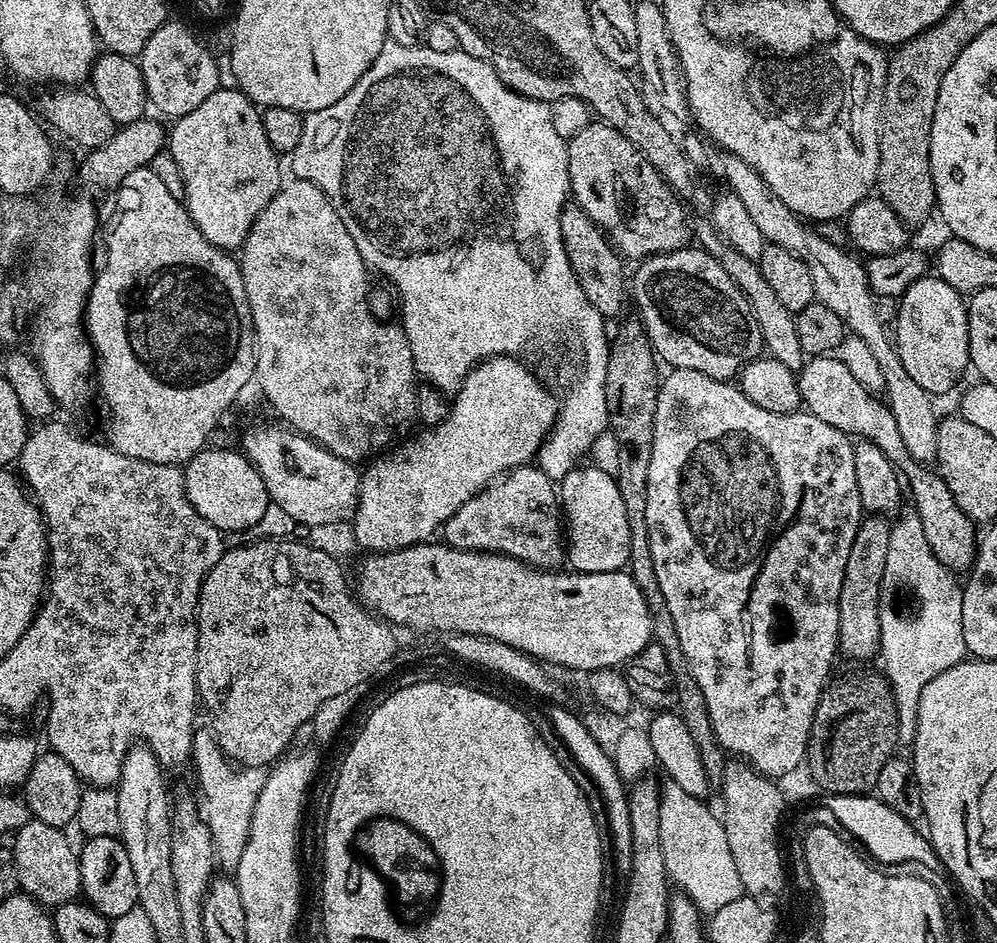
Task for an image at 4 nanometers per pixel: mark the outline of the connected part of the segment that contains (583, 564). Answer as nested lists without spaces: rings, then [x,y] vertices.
[[[595,466],[584,467],[572,468],[558,481],[562,520],[566,525],[567,563],[578,572],[621,571],[630,558],[630,533],[616,477]]]

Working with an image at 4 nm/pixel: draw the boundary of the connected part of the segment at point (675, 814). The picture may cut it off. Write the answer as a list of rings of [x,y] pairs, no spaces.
[[[668,782],[659,789],[660,809],[659,825],[661,826],[662,852],[665,855],[666,870],[669,877],[684,876],[683,891],[692,899],[701,913],[711,914],[722,910],[726,902],[734,902],[744,892],[738,878],[738,866],[734,866],[734,854],[730,854],[730,842],[726,842],[726,830],[721,817],[716,816],[704,805],[705,801],[698,796],[686,794],[679,786]]]

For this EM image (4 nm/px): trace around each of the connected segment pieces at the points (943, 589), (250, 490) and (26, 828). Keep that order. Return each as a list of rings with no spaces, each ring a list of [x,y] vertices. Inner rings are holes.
[[[914,510],[901,511],[895,517],[891,525],[890,544],[887,547],[884,583],[890,589],[909,588],[916,599],[916,609],[907,616],[896,608],[881,607],[881,638],[878,651],[878,660],[881,660],[884,677],[892,688],[898,710],[898,738],[900,744],[911,745],[916,733],[916,719],[918,718],[918,698],[922,698],[922,690],[926,690],[926,682],[938,678],[946,670],[950,670],[956,664],[968,656],[966,638],[962,638],[962,594],[964,589],[961,581],[956,581],[957,573],[947,568],[930,550],[930,542],[926,542],[926,530],[922,530],[922,522]]]
[[[205,446],[188,459],[183,465],[184,488],[186,498],[190,498],[190,506],[210,522],[221,534],[228,532],[247,533],[269,504],[266,482],[262,482],[262,474],[251,464],[243,451],[232,448],[212,448]]]
[[[33,818],[28,822],[15,829],[16,841],[10,844],[12,861],[18,872],[19,891],[31,896],[41,906],[55,906],[77,899],[81,895],[80,857],[77,849],[72,849],[71,842],[64,837],[65,829]]]

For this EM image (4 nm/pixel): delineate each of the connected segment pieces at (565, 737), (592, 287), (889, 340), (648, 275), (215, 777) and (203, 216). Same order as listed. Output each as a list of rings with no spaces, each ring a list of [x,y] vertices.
[[[552,706],[556,708],[552,708],[548,712],[548,720],[552,723],[552,728],[556,731],[556,736],[561,740],[562,743],[568,747],[568,752],[570,755],[576,759],[576,764],[581,768],[582,771],[585,772],[586,775],[592,779],[592,784],[594,787],[600,791],[600,796],[604,799],[604,816],[608,819],[608,828],[606,824],[606,832],[612,835],[612,844],[610,840],[610,848],[616,851],[616,864],[621,868],[624,874],[627,874],[631,870],[631,832],[630,832],[630,806],[628,805],[628,794],[629,789],[626,787],[625,781],[620,779],[620,775],[618,774],[618,770],[614,766],[614,762],[612,761],[611,755],[606,751],[605,745],[601,744],[599,739],[595,735],[591,736],[588,733],[588,728],[583,724],[582,721],[579,720],[578,717],[575,716],[574,713],[571,712],[568,708],[560,708],[564,706]]]
[[[565,207],[559,213],[558,219],[562,242],[568,251],[568,260],[572,263],[576,280],[582,286],[586,298],[601,316],[611,318],[618,315],[624,308],[624,296],[626,300],[625,261],[610,243],[609,237],[605,236],[600,227],[580,208]]]
[[[724,152],[721,157],[720,172],[724,175],[725,182],[728,183],[726,185],[727,191],[733,192],[741,200],[742,207],[750,213],[750,219],[757,224],[758,231],[762,234],[764,241],[782,246],[784,250],[790,250],[796,258],[802,258],[802,262],[806,262],[806,270],[810,270],[810,278],[814,278],[816,300],[830,306],[830,310],[834,310],[834,314],[838,314],[838,318],[842,318],[845,329],[866,342],[867,349],[874,354],[875,361],[878,362],[879,369],[882,370],[885,379],[883,395],[886,397],[888,408],[894,414],[894,422],[898,422],[898,434],[902,434],[902,442],[906,442],[906,450],[920,464],[931,465],[935,461],[938,450],[938,426],[940,425],[938,415],[936,416],[936,408],[932,405],[934,396],[910,378],[905,367],[902,366],[902,359],[899,357],[893,337],[889,333],[888,336],[884,333],[884,324],[880,321],[879,310],[876,309],[878,300],[868,285],[867,272],[863,263],[860,260],[856,261],[855,255],[852,255],[853,257],[847,256],[847,251],[843,247],[827,241],[815,227],[809,226],[801,217],[792,212],[790,206],[786,206],[786,202],[782,202],[782,198],[778,198],[778,194],[774,194],[774,190],[770,190],[770,186],[766,186],[762,174],[758,174],[758,170],[754,170],[746,162],[742,162],[742,158],[738,158],[733,152]]]
[[[685,246],[673,252],[660,252],[657,256],[645,256],[635,268],[636,273],[630,276],[630,296],[640,307],[639,319],[653,351],[663,363],[665,360],[672,368],[702,370],[702,374],[715,380],[731,381],[765,351],[762,332],[750,302],[719,262],[701,247]]]
[[[197,730],[192,735],[192,747],[196,776],[200,779],[201,786],[208,788],[206,819],[212,835],[212,844],[218,853],[219,867],[228,868],[224,870],[235,870],[246,846],[254,802],[264,785],[265,769],[237,766],[225,756],[214,737],[204,730]]]
[[[237,87],[217,88],[214,94],[210,94],[210,98],[204,99],[199,106],[194,106],[190,114],[175,117],[173,124],[176,125],[170,128],[166,136],[166,150],[174,158],[174,162],[178,162],[178,170],[182,170],[184,207],[207,240],[225,250],[244,247],[244,239],[250,226],[254,226],[254,218],[262,214],[266,202],[274,198],[282,183],[281,157],[274,146],[270,146],[270,138],[266,138],[261,109],[241,96]]]

